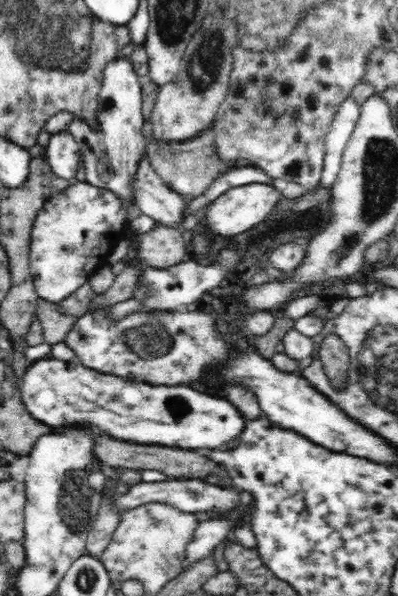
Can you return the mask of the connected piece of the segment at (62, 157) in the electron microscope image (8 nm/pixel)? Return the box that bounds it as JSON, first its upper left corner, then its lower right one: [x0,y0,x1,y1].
[45,131,81,180]

